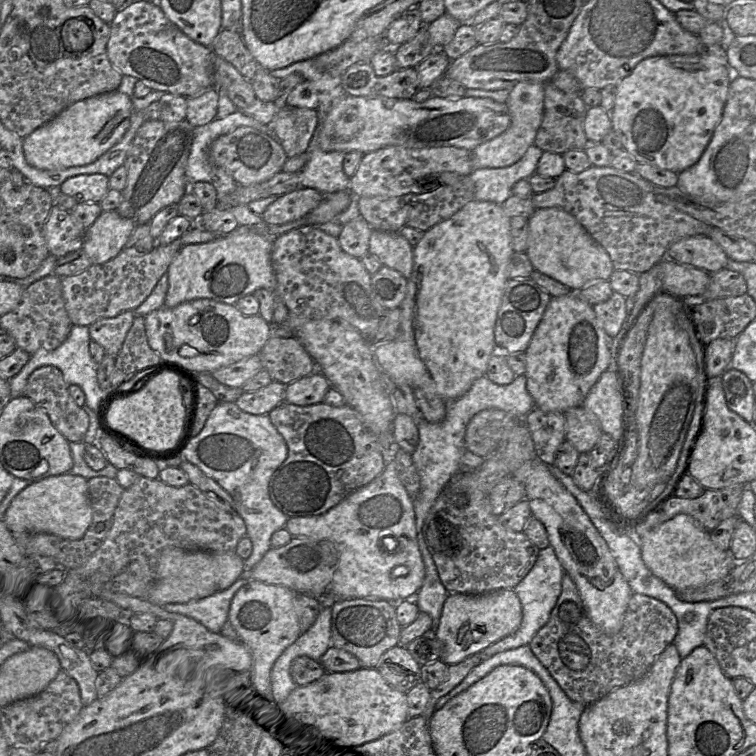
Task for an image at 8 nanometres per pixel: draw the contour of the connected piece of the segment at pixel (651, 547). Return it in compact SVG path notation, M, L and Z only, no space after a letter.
M682 513L645 533L639 546L647 568L675 591L722 579L736 562L730 549L718 549L711 541L710 532L702 529L692 516Z

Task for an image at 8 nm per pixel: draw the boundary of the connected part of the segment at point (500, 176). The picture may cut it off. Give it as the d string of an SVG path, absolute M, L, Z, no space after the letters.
M533 144L510 166L473 170L469 177L475 185L475 200L502 205L513 194L512 188L517 181L529 179L536 173L542 153L543 151Z

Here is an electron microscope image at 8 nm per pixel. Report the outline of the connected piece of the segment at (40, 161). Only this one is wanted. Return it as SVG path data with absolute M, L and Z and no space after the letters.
M119 90L77 101L23 138L25 159L41 170L90 164L122 139L130 126L132 112L131 98Z

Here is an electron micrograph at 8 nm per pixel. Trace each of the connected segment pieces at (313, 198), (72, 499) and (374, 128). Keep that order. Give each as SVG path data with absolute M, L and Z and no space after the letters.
M299 188L279 196L261 215L263 222L283 225L305 217L323 200L324 195L313 188Z
M66 473L32 483L12 500L3 521L12 533L48 533L69 540L80 539L92 521L87 479Z
M345 95L320 121L318 144L325 152L360 151L363 154L387 146L408 148L454 146L472 151L478 145L502 134L510 122L507 104L487 97L431 96L423 102L416 102L412 98Z

